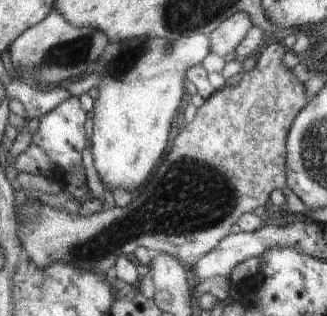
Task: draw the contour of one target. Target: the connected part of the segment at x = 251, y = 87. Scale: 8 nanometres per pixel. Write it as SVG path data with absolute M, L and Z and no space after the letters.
M274 41L272 45L268 45L260 57L258 57L258 63L252 71L248 73L243 73L240 76L241 80L237 83L230 85L230 87L222 87L216 90L206 103L202 107L198 108L196 117L194 121L190 121L180 133L174 143L172 143L172 149L170 153L166 155L166 159L158 165L158 170L154 171L154 178L150 179L149 183L146 183L145 187L142 187L142 191L133 195L132 201L126 205L126 207L114 207L114 209L108 209L108 211L100 211L100 213L94 213L93 215L88 215L86 217L78 215L72 215L64 210L52 209L48 205L40 206L27 206L27 211L20 215L21 227L20 233L23 239L23 245L25 246L28 258L40 268L50 266L53 262L65 262L71 264L73 267L92 271L92 272L104 272L110 273L113 271L113 265L120 256L127 256L130 253L135 253L138 247L145 247L151 253L161 252L164 254L169 254L170 256L176 257L177 259L182 259L183 261L188 261L192 263L196 260L200 260L204 255L209 254L213 251L229 234L231 234L232 225L238 222L238 219L242 215L249 212L254 212L254 210L259 206L266 206L266 201L268 201L268 195L274 191L274 189L282 190L284 185L287 185L286 171L287 167L285 161L287 159L287 149L285 147L286 139L288 137L289 131L296 121L297 116L306 108L310 99L307 96L307 87L305 83L298 80L298 77L292 73L291 69L288 69L284 65L282 59L283 54L289 51L283 43L278 43Z

